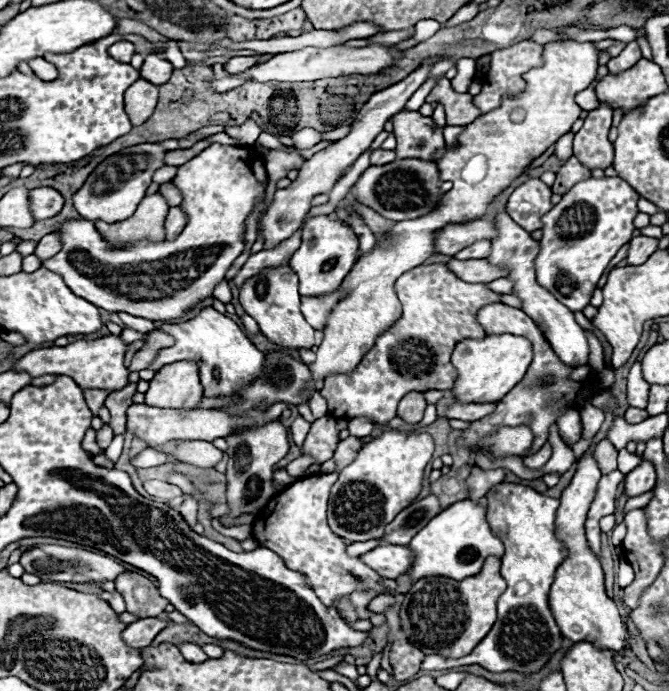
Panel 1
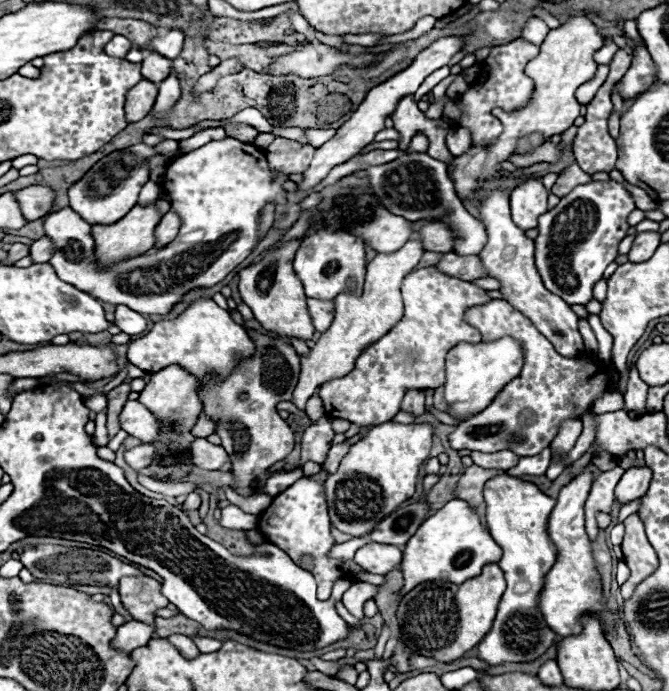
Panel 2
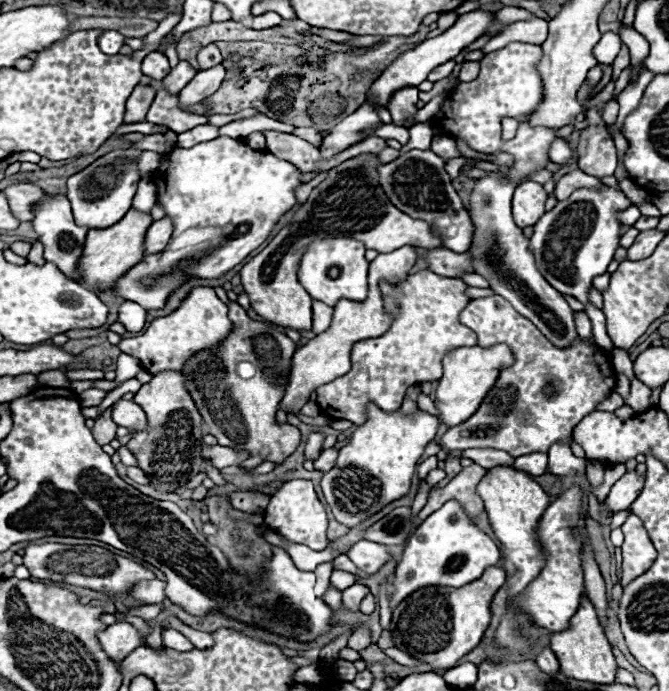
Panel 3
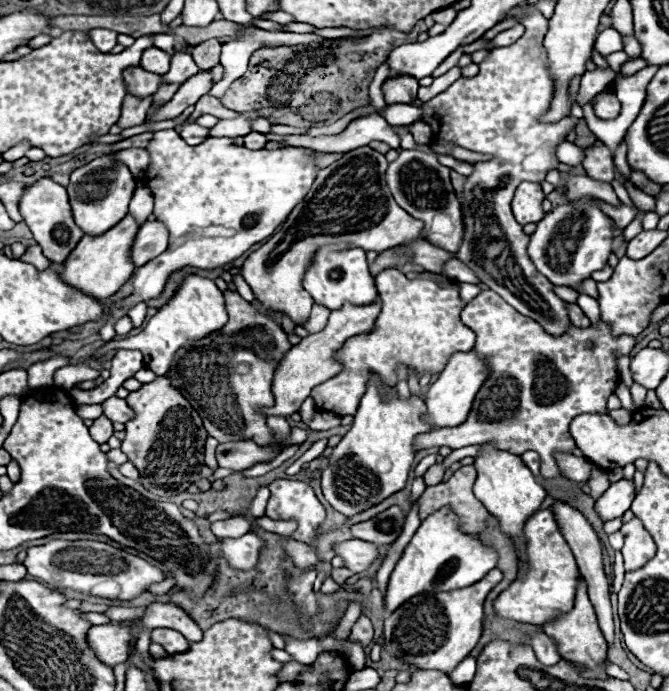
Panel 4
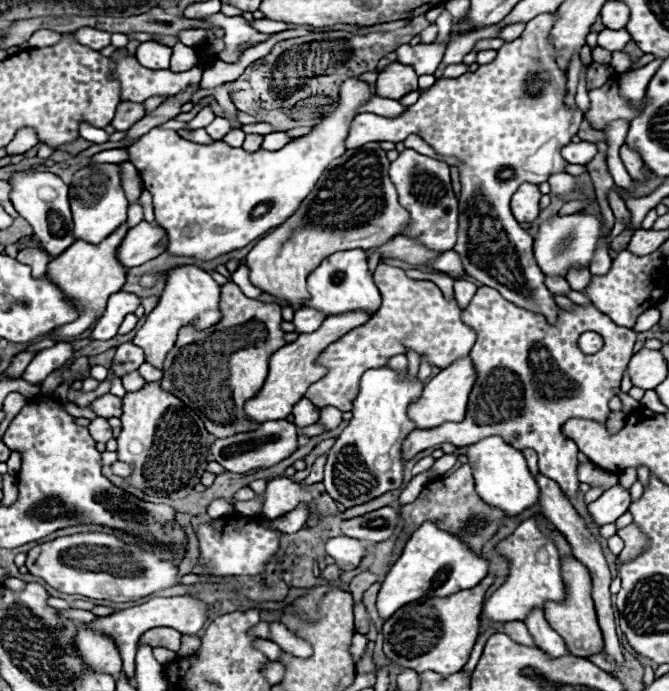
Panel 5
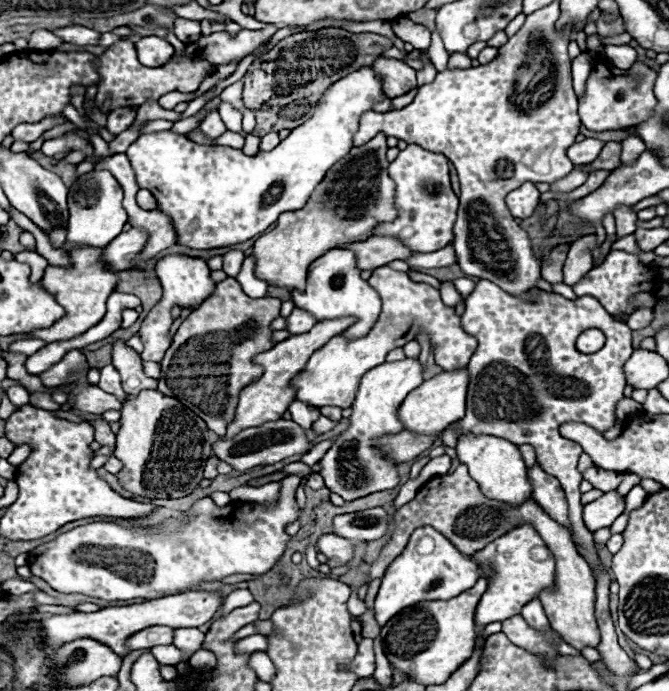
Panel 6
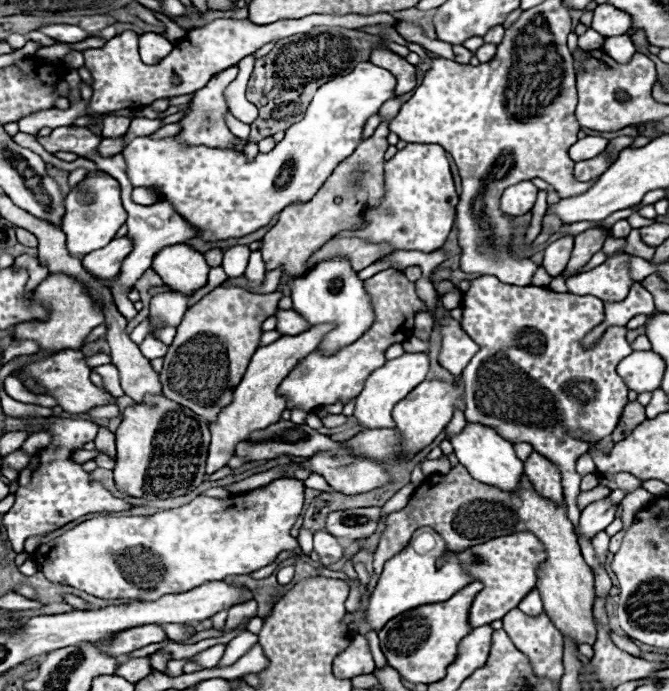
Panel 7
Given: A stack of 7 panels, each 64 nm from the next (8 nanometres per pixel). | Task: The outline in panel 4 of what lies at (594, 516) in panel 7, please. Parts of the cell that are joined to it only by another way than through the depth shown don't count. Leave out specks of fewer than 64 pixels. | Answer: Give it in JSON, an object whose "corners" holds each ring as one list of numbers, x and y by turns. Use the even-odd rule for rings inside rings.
{"corners":[[622,478,622,480,610,484,610,488,596,500,596,512,600,514,600,518,604,522,614,520,614,518,622,516,626,510,630,510,634,496,636,496,634,480]]}

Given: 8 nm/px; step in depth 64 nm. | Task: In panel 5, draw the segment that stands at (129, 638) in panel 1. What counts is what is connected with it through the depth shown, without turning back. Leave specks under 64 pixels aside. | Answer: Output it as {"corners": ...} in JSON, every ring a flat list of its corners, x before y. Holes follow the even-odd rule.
{"corners":[[82,630,76,636,76,646,90,668,108,674,120,672,122,658,116,650,116,642,112,642,108,634,96,634,96,630]]}

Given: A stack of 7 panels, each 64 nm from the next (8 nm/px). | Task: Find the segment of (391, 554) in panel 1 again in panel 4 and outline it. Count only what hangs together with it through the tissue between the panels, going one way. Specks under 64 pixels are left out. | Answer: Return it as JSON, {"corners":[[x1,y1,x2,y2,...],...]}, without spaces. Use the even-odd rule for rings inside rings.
{"corners":[[348,540,336,548,336,554,346,560,346,568,352,572,366,572,376,560,380,560,380,548,366,540]]}

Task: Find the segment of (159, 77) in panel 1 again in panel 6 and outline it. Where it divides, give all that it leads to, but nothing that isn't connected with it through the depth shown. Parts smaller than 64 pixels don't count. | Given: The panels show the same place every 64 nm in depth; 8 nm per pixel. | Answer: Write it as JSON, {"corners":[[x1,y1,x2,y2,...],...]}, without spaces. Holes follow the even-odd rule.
{"corners":[[146,36,136,42,136,52,138,52,138,60,144,66,156,68,156,66,164,66,164,62,168,62,168,58,174,54,174,48,172,48,172,44,168,44,166,40,162,40,158,36]]}

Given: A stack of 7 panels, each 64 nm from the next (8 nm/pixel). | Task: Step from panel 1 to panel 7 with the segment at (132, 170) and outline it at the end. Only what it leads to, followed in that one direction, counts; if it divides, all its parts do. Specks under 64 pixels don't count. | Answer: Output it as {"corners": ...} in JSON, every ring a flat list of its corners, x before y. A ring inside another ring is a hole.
{"corners":[[86,176,66,196,66,214,62,230,66,234,66,246,76,256,86,256,98,248,104,248,126,222,126,210,120,202,120,184,112,176]]}

